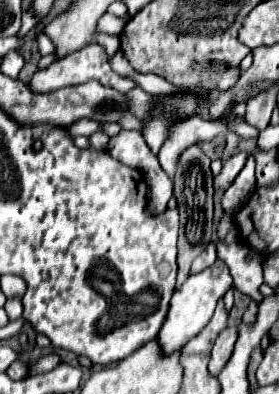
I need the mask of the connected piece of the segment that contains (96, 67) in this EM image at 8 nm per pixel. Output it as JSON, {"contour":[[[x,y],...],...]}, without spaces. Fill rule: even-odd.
{"contour":[[[87,44],[85,48],[77,50],[77,52],[71,52],[67,54],[65,58],[59,58],[57,62],[53,62],[49,68],[43,68],[43,70],[37,70],[31,78],[31,92],[39,94],[39,92],[53,92],[53,90],[59,90],[63,86],[77,86],[77,84],[83,84],[83,82],[89,82],[89,80],[97,80],[101,82],[103,86],[109,86],[109,88],[115,88],[119,92],[129,92],[133,90],[137,84],[127,78],[127,76],[119,76],[117,72],[111,70],[109,62],[107,62],[107,54],[105,54],[105,48],[101,44]]]}

